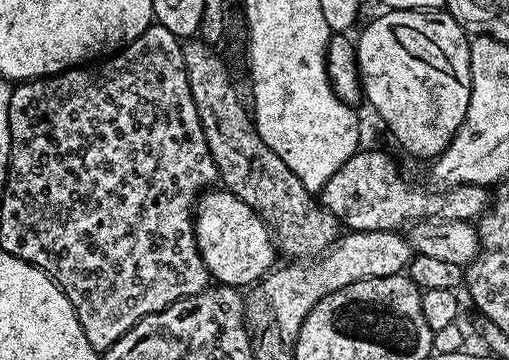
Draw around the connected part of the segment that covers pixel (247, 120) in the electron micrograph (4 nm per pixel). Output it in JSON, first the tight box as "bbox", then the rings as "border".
{"bbox":[182,39,341,258],"border":[[[199,39],[185,40],[183,46],[182,63],[190,83],[190,95],[206,135],[206,147],[210,147],[210,155],[216,164],[219,184],[242,199],[246,207],[253,209],[267,223],[279,252],[288,256],[285,258],[319,257],[341,236],[340,222],[304,186],[302,179],[298,179],[298,175],[294,175],[294,171],[290,171],[290,167],[262,143],[253,114],[244,110],[232,86],[228,65],[216,54],[217,50]]]}

